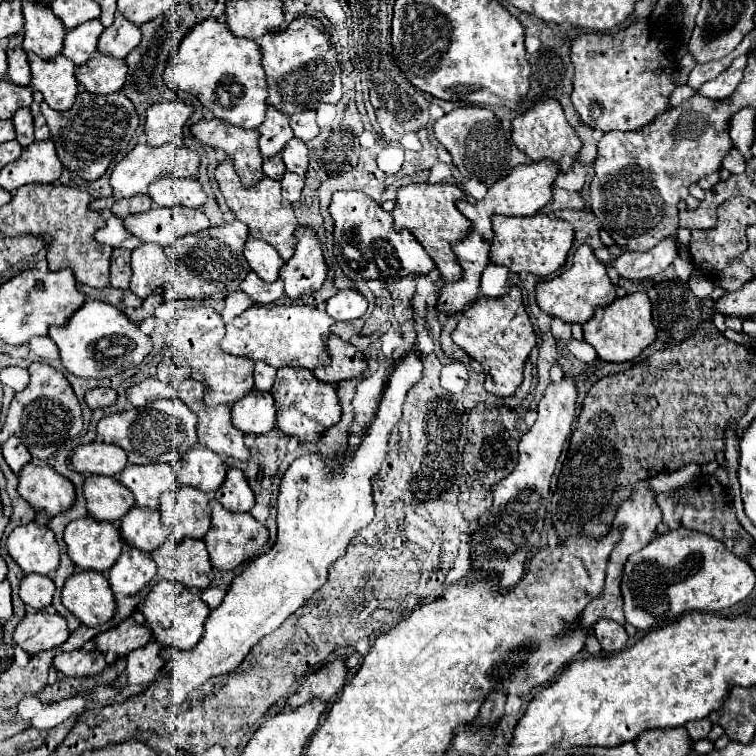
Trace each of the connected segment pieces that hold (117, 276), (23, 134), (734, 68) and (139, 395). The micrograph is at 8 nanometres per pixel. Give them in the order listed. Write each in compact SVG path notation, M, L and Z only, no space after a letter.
M113 249L113 255L111 255L111 281L109 281L111 287L129 289L129 277L131 277L129 257L131 257L131 251Z
M21 109L13 115L13 125L17 131L17 141L21 147L29 147L33 143L33 117L29 109Z
M747 55L737 57L727 71L723 71L719 77L703 83L701 89L699 89L699 95L707 97L707 99L713 99L713 101L729 99L731 93L733 93L733 91L737 89L737 85L741 83L741 75L743 75L745 65L747 65Z
M145 379L131 389L127 389L127 399L133 407L143 407L155 399L175 399L177 391L169 383L161 383L159 379Z

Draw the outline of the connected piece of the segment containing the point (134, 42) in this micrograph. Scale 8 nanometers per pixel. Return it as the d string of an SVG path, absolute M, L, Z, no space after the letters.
M117 11L115 23L101 33L97 51L115 59L125 59L129 51L135 49L139 43L141 43L141 29L131 21L125 21L125 17Z

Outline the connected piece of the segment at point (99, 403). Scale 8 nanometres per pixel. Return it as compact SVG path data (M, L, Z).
M107 387L91 389L85 395L85 403L89 405L89 409L109 407L109 405L115 405L115 401L117 401L117 391L115 389L107 389Z

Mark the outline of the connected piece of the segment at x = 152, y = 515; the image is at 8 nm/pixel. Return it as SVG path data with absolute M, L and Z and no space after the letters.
M133 507L121 519L119 529L121 529L125 545L135 547L143 553L153 553L155 549L159 549L167 541L159 511Z

